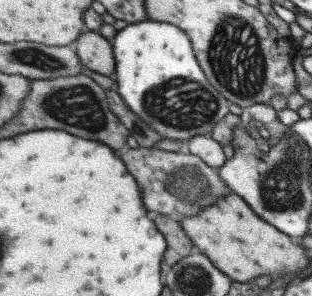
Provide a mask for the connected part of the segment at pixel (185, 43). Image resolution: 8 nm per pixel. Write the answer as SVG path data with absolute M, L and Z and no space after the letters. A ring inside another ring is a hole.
M149 20L129 23L116 31L111 46L117 94L133 114L149 122L162 138L181 141L195 135L209 135L213 125L228 112L230 103L205 80L187 36L177 26ZM183 118L191 118L195 124L185 124Z

